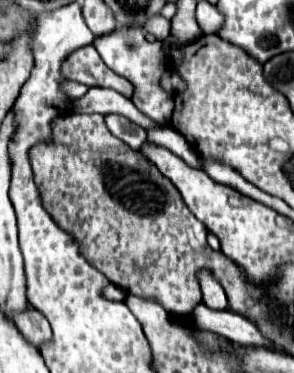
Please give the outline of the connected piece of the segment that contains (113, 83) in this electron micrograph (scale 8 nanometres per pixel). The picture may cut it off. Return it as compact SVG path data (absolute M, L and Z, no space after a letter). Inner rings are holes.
M93 45L81 47L81 49L73 51L73 55L69 55L69 59L65 59L65 75L69 75L71 81L85 83L87 87L99 85L99 87L115 89L125 97L133 95L133 85L125 77L121 77L113 69L109 69Z

